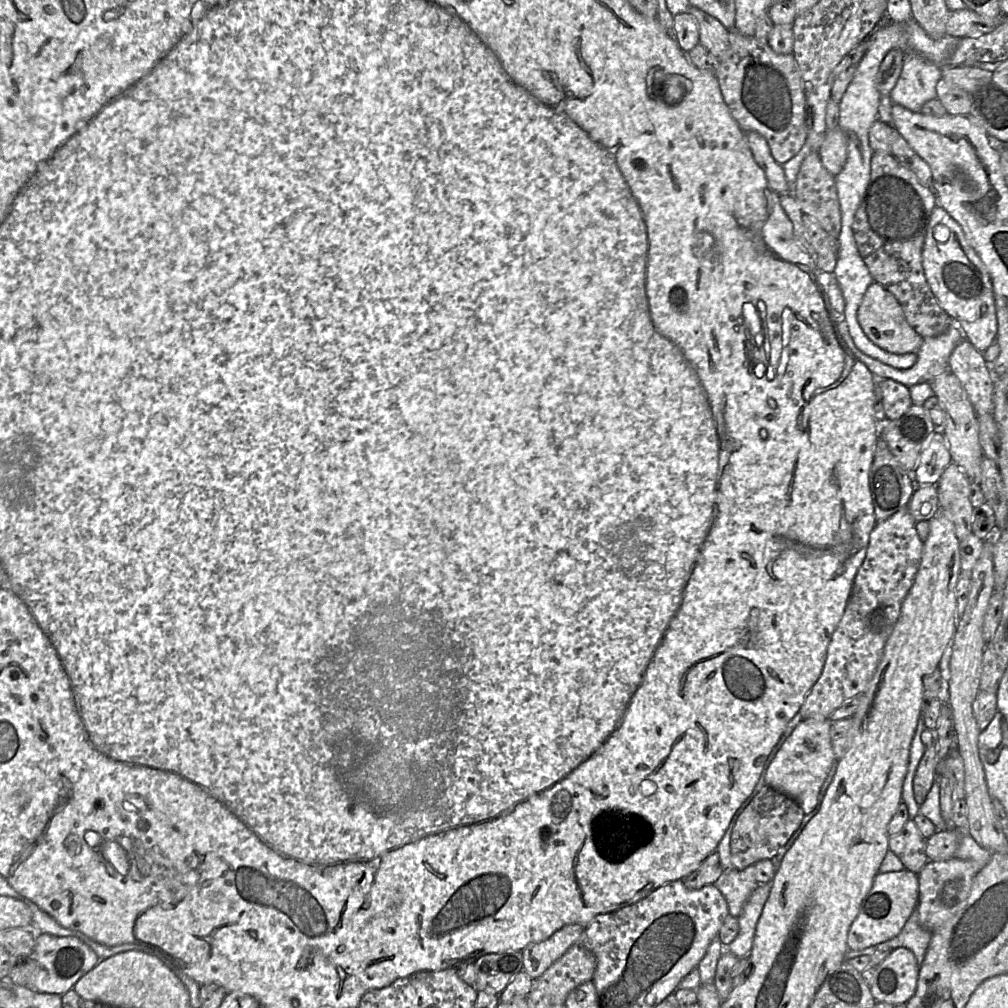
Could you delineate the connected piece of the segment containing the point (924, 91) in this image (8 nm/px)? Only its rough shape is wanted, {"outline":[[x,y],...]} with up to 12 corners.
{"outline":[[908,52],[889,97],[921,112],[936,99],[939,67]]}

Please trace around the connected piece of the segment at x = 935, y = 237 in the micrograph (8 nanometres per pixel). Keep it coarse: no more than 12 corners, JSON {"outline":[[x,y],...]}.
{"outline":[[940,206],[922,265],[940,307],[980,353],[995,342],[988,271]]}

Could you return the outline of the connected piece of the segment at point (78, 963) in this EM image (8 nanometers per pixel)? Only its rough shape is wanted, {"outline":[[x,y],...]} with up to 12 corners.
{"outline":[[36,933],[33,989],[64,995],[100,958],[75,936]]}

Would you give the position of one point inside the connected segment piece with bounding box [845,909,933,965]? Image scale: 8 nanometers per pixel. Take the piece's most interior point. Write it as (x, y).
(915, 937)

